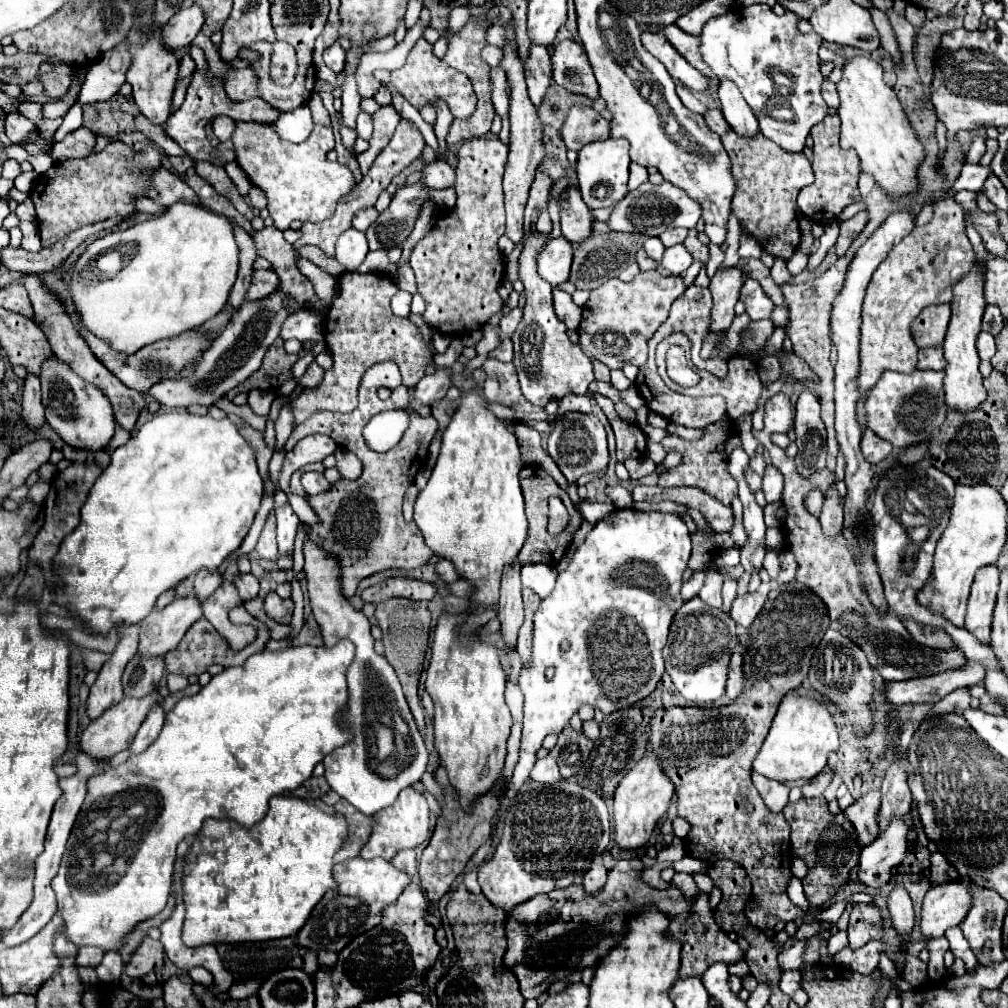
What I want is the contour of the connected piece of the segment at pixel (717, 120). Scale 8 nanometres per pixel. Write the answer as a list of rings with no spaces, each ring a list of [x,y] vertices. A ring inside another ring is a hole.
[[[718,108],[706,110],[704,118],[706,118],[706,124],[710,126],[710,130],[712,130],[712,132],[716,132],[718,136],[726,134],[726,130],[728,130],[728,122],[724,120],[724,116],[722,116],[722,112],[720,112]]]

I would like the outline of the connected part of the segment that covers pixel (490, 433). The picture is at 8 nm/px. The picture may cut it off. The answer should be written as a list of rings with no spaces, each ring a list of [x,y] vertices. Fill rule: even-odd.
[[[470,390],[466,394],[462,394],[462,404],[460,408],[456,410],[456,414],[452,416],[446,432],[444,432],[444,438],[442,438],[442,448],[440,448],[440,456],[438,456],[438,462],[432,470],[432,476],[426,484],[426,488],[418,494],[418,500],[416,500],[416,508],[414,508],[414,520],[418,524],[418,528],[422,530],[424,538],[426,538],[426,546],[432,548],[432,552],[440,558],[446,558],[450,560],[454,566],[456,566],[456,572],[462,580],[468,580],[474,588],[472,592],[472,602],[478,604],[482,602],[482,606],[492,606],[492,604],[498,604],[498,598],[500,598],[500,578],[504,574],[504,568],[510,568],[514,566],[524,542],[526,542],[526,532],[528,532],[528,520],[524,516],[524,498],[522,498],[522,490],[520,490],[520,482],[518,482],[518,474],[522,470],[522,460],[520,460],[520,450],[518,450],[518,442],[516,438],[506,430],[506,426],[494,416],[494,412],[490,412],[486,406],[484,406],[484,400],[482,400],[482,394],[478,390]]]

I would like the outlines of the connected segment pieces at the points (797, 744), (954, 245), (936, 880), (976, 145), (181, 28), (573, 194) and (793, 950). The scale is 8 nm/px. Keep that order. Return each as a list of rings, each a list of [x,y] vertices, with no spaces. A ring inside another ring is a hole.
[[[786,694],[752,766],[758,774],[778,782],[812,780],[822,772],[828,762],[828,754],[834,750],[838,750],[838,730],[828,708],[812,698]]]
[[[944,198],[934,204],[934,218],[926,226],[916,226],[902,242],[898,242],[886,260],[876,268],[868,286],[862,310],[862,340],[860,340],[860,394],[876,384],[882,370],[914,372],[918,346],[910,334],[910,322],[930,304],[952,300],[950,286],[966,276],[976,262],[976,254],[966,236],[964,210],[954,198]]]
[[[938,850],[932,852],[930,882],[936,886],[936,884],[944,884],[944,882],[954,882],[956,878],[960,878],[960,874],[958,874],[956,868],[948,862],[948,858],[944,858]]]
[[[974,138],[974,142],[972,142],[972,146],[970,146],[970,152],[966,154],[966,162],[974,162],[974,164],[978,164],[978,160],[982,158],[982,154],[986,152],[986,144],[984,144],[984,138]]]
[[[196,4],[180,10],[170,18],[170,22],[162,28],[162,44],[166,50],[180,50],[184,46],[190,46],[190,42],[196,38],[204,24],[204,12]]]
[[[570,184],[568,196],[562,198],[560,206],[560,226],[562,226],[562,236],[568,238],[572,244],[584,242],[590,232],[592,232],[592,216],[584,200],[580,198],[580,190],[576,184]]]
[[[798,940],[788,950],[778,954],[778,964],[782,970],[798,970],[800,968],[800,954],[804,954],[804,942],[806,940]]]

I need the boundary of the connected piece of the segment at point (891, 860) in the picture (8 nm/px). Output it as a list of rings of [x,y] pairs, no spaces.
[[[894,820],[884,834],[862,848],[858,862],[858,880],[870,888],[888,884],[892,878],[892,870],[900,866],[908,852],[908,826],[900,820]]]

